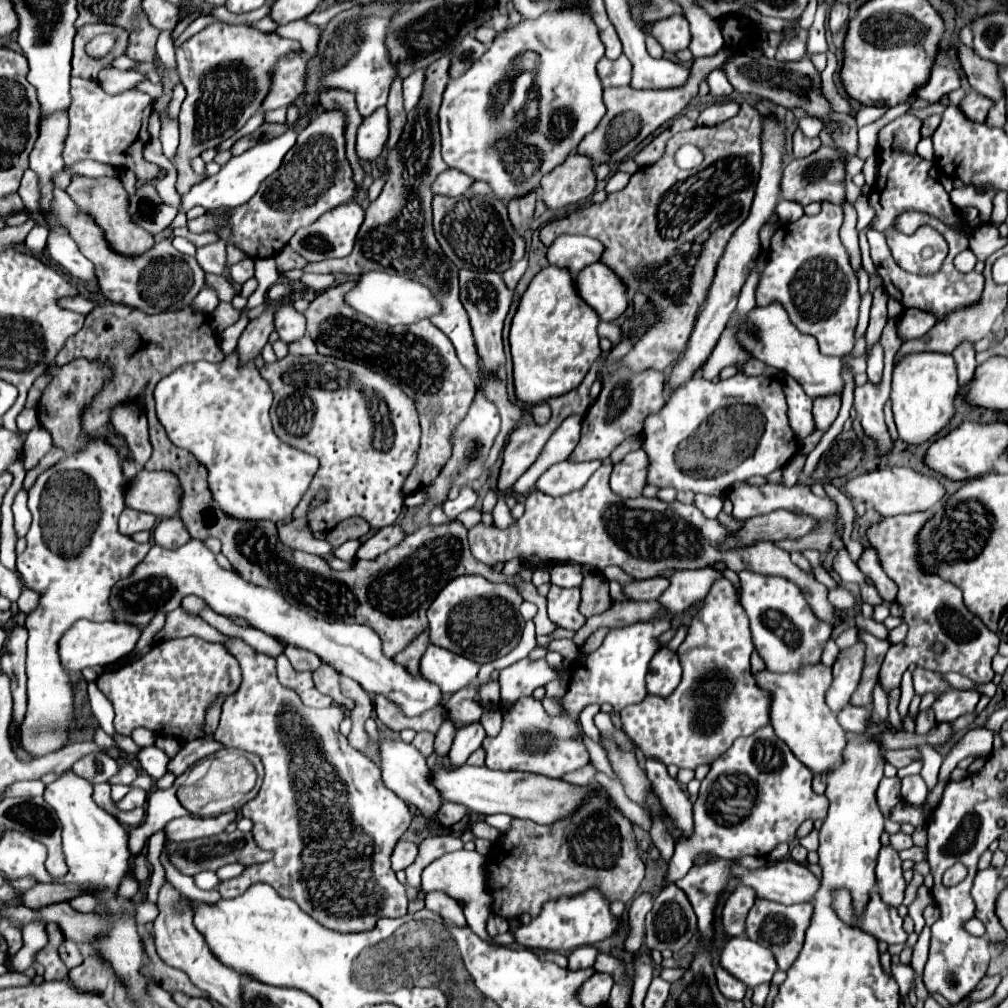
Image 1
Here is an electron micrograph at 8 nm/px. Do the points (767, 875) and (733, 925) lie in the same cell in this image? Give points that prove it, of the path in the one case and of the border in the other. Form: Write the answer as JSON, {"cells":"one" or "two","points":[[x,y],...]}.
{"cells":"two","points":[[742,885],[754,890],[755,899]]}

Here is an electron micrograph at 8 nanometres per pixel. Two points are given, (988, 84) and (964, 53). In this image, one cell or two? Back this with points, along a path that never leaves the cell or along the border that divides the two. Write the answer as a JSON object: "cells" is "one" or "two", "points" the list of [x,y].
{"cells":"one","points":[[979,67]]}

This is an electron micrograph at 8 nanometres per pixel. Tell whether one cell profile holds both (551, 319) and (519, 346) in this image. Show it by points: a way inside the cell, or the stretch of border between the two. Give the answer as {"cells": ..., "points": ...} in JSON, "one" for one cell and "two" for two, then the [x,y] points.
{"cells":"one","points":[[533,342]]}

